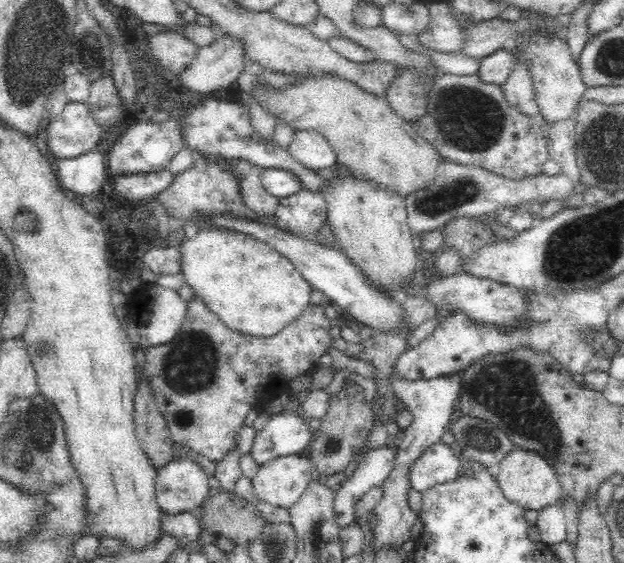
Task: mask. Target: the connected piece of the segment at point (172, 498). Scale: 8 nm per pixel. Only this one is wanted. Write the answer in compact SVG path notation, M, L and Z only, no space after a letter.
M184 456L167 463L156 475L156 500L163 513L192 512L204 502L210 489L203 468Z

